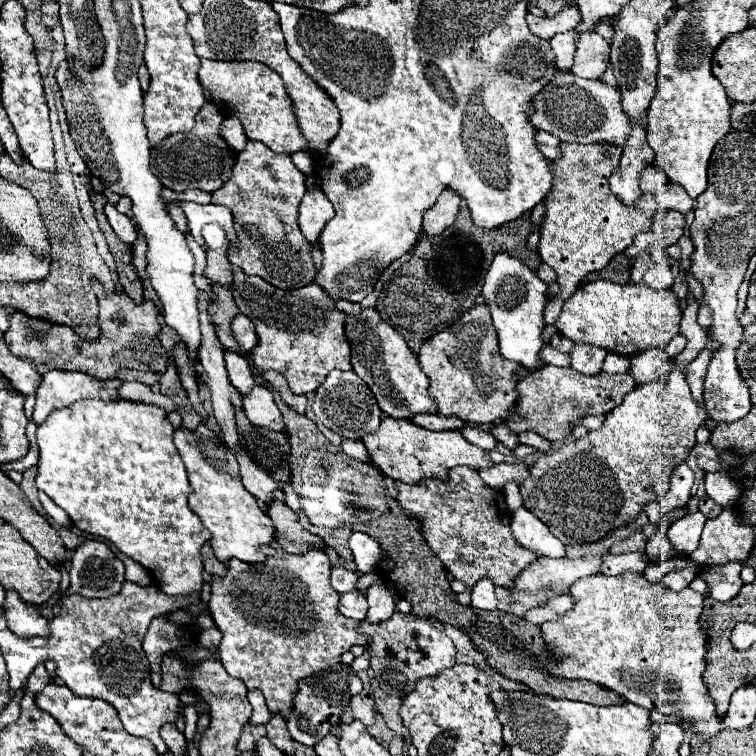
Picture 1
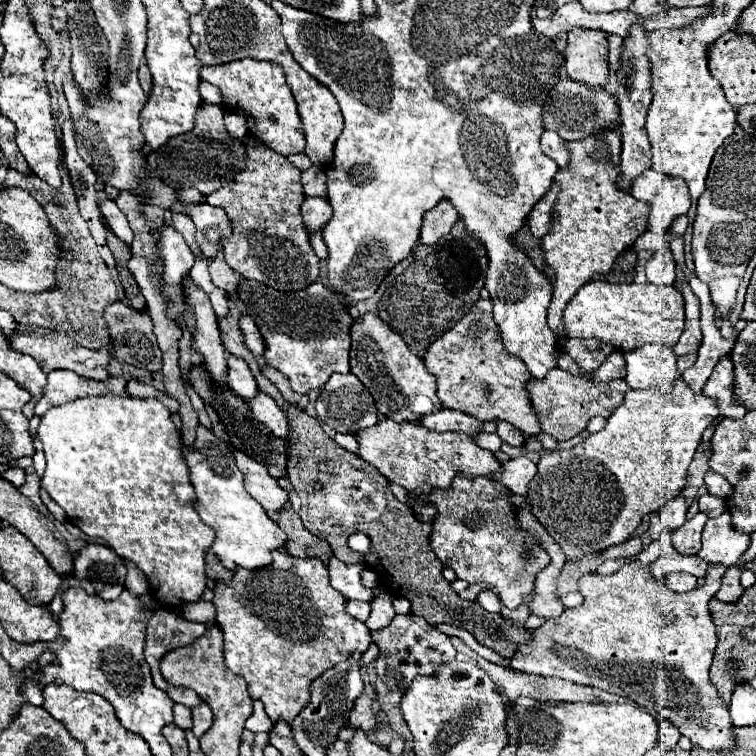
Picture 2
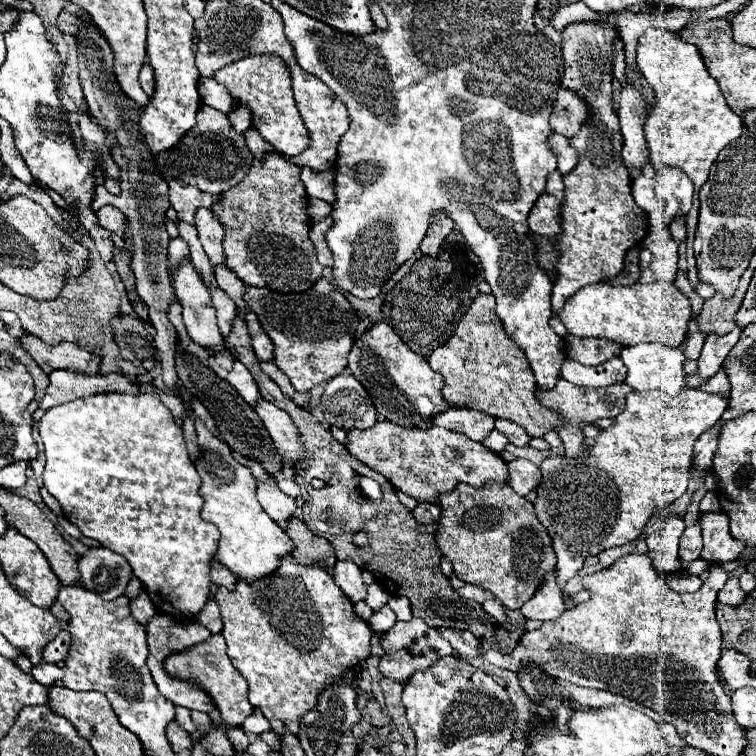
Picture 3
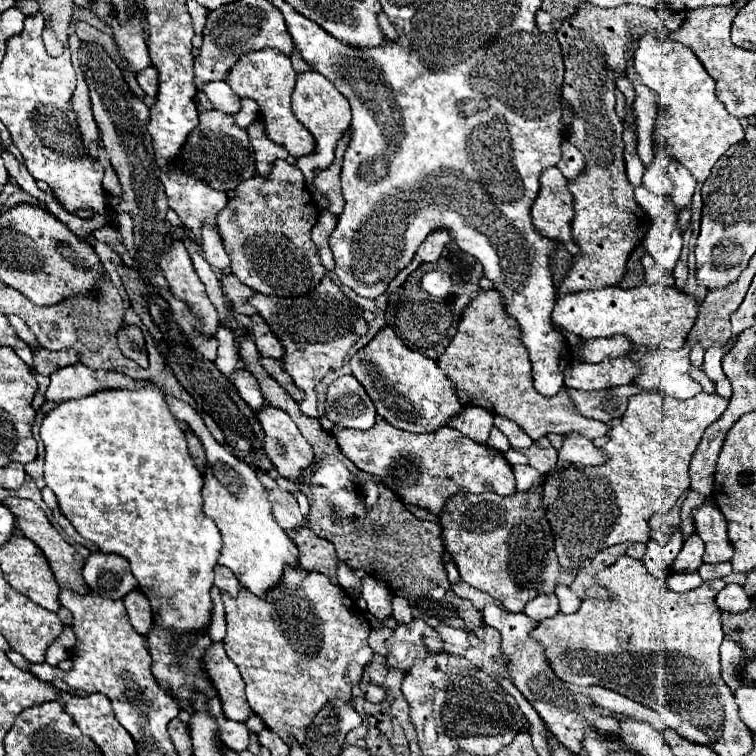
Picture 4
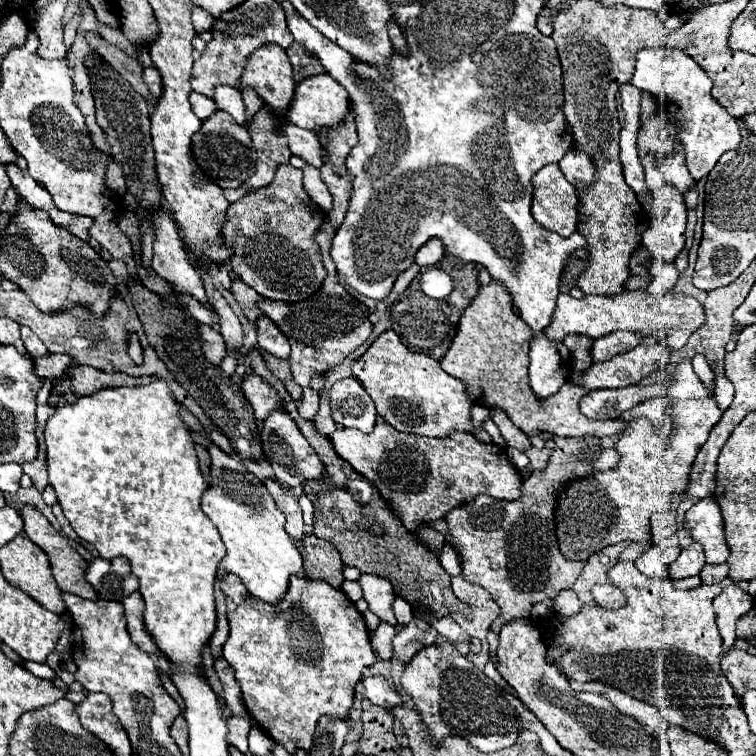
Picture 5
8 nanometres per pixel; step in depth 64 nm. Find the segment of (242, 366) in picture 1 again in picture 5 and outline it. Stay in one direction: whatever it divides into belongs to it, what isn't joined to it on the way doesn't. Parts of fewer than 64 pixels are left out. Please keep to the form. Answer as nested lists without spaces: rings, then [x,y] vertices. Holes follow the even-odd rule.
[[[246,374],[240,382],[240,388],[242,388],[244,396],[250,400],[252,408],[254,408],[254,416],[258,422],[262,422],[268,416],[268,412],[272,412],[276,408],[282,410],[280,396],[260,376]]]

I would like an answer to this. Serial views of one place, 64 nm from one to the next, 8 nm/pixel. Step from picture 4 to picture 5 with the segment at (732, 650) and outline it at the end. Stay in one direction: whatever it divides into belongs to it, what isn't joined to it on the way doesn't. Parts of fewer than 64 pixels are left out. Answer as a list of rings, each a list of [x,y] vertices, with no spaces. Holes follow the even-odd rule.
[[[736,584],[724,588],[716,598],[714,598],[714,610],[718,614],[716,622],[722,634],[722,650],[728,652],[728,648],[734,648],[734,624],[736,620],[746,614],[752,608],[752,596],[746,594],[742,588],[736,588]]]

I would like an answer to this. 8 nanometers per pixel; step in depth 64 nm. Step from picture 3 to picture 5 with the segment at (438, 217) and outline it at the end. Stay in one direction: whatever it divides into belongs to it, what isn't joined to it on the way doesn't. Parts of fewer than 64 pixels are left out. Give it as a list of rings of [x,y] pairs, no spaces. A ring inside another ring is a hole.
[[[432,238],[432,240],[428,240],[428,244],[424,244],[416,252],[416,264],[420,264],[420,266],[434,266],[442,256],[444,256],[444,246],[440,244],[440,240]]]

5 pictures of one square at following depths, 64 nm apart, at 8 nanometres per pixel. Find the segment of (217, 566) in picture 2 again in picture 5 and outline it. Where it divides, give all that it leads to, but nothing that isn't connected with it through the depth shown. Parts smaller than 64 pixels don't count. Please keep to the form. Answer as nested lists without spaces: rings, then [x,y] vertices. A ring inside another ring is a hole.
[[[224,574],[224,576],[220,578],[220,588],[222,588],[222,592],[224,592],[228,598],[232,598],[236,604],[242,602],[244,594],[248,594],[248,590],[244,588],[244,584],[240,582],[240,578],[238,578],[236,574]]]

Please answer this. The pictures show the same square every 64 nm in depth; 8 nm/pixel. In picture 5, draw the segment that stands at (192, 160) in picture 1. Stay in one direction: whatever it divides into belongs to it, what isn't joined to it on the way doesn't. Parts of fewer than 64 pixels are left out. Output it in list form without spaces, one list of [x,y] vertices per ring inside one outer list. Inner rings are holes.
[[[216,110],[210,118],[202,122],[202,128],[192,136],[192,156],[202,172],[212,178],[220,188],[238,188],[254,172],[256,150],[252,146],[250,134],[244,126],[236,124],[228,112]]]

